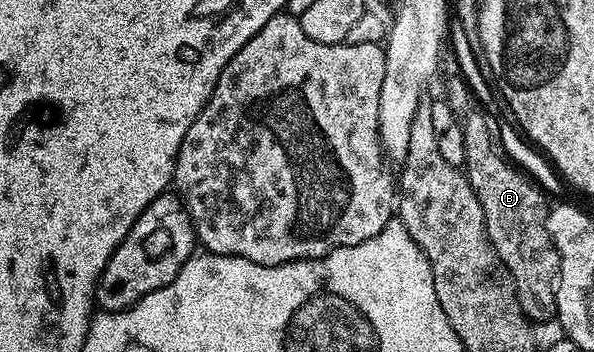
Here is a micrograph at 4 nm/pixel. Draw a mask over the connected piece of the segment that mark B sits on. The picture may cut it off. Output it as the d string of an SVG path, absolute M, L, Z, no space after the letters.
M476 110L464 116L461 124L465 154L463 170L471 189L475 189L475 197L479 197L479 205L483 205L487 237L493 242L499 261L503 261L515 281L519 305L525 316L530 321L552 320L557 309L555 280L561 270L561 262L553 238L545 228L547 202L540 189L501 156L500 149L493 144L493 131L485 116L488 114L484 110Z

